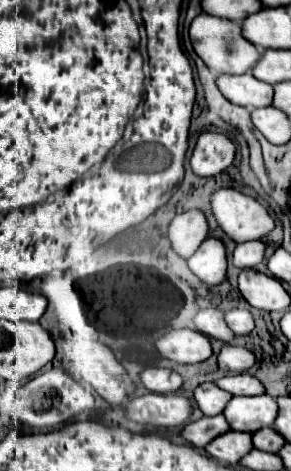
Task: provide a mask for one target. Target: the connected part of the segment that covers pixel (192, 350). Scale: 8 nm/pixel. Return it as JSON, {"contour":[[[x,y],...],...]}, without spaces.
{"contour":[[[171,328],[157,338],[155,348],[161,356],[179,364],[197,364],[213,354],[209,338],[189,328]]]}

